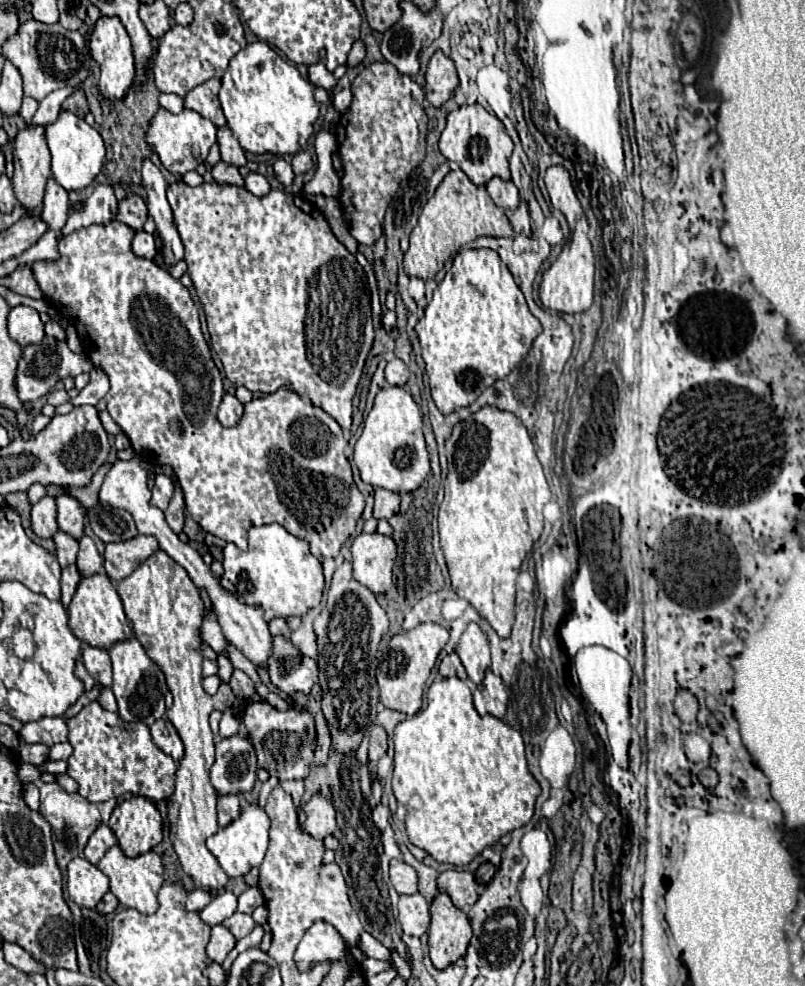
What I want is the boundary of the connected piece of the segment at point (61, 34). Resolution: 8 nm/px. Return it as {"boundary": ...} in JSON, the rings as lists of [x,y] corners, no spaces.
{"boundary":[[[35,19],[19,25],[17,33],[1,45],[1,55],[19,69],[23,77],[25,95],[37,101],[41,101],[51,91],[57,91],[61,87],[67,87],[67,85],[77,87],[87,79],[91,69],[91,55],[79,31],[63,29],[59,23],[45,25]]]}

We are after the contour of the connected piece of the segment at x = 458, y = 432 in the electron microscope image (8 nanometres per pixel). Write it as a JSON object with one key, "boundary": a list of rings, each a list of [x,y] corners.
{"boundary":[[[497,407],[479,409],[467,421],[459,423],[445,447],[449,475],[445,479],[445,499],[439,507],[439,535],[451,585],[455,593],[467,599],[495,629],[495,633],[505,639],[509,637],[515,621],[517,575],[523,559],[543,533],[543,505],[551,499],[551,491],[527,429],[509,411],[501,411]]]}

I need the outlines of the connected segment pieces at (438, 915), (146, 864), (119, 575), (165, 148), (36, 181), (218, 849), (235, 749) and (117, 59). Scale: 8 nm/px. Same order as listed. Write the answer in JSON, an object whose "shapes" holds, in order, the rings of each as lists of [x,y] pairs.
{"shapes":[[[[439,893],[431,903],[429,957],[437,969],[453,965],[467,953],[473,937],[471,923],[461,909],[455,909],[447,893]]],[[[113,845],[105,857],[99,861],[97,865],[111,881],[111,893],[119,899],[119,903],[123,907],[131,907],[131,909],[137,909],[139,913],[145,913],[145,915],[151,915],[155,913],[155,909],[159,907],[157,905],[157,893],[163,885],[163,863],[161,863],[161,857],[153,851],[149,853],[143,853],[135,859],[129,859],[125,857],[125,853]]],[[[137,535],[129,541],[109,543],[105,549],[105,571],[111,579],[121,581],[155,551],[159,551],[159,543],[151,535]]],[[[159,109],[151,121],[151,129],[147,133],[147,143],[153,145],[157,151],[161,163],[173,173],[173,175],[185,175],[187,171],[197,169],[199,163],[205,161],[209,147],[215,143],[217,127],[201,117],[197,111],[183,109],[181,113],[171,113],[167,109]]],[[[27,123],[13,139],[13,163],[15,163],[15,175],[13,175],[13,189],[19,199],[19,203],[25,209],[39,209],[43,207],[43,189],[47,183],[47,177],[51,175],[49,167],[49,153],[47,153],[47,143],[45,143],[45,127],[43,125],[33,125]]],[[[243,805],[241,815],[233,823],[219,829],[219,833],[207,839],[207,849],[217,857],[219,865],[229,877],[243,877],[249,869],[259,867],[267,853],[267,847],[269,847],[269,817],[263,809],[253,805]]],[[[233,735],[229,739],[219,739],[215,749],[215,763],[209,773],[215,793],[229,795],[251,791],[257,779],[257,757],[247,737]]],[[[99,17],[93,37],[89,43],[93,59],[101,67],[101,79],[99,79],[99,89],[105,99],[117,101],[123,99],[129,93],[129,87],[135,77],[135,63],[133,63],[133,49],[131,49],[131,39],[127,37],[127,31],[123,29],[123,23],[117,17]]]]}

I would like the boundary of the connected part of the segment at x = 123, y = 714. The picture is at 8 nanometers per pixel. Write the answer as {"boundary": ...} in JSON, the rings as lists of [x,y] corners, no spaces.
{"boundary":[[[137,639],[119,641],[109,649],[111,661],[113,661],[113,693],[119,707],[119,717],[123,721],[141,721],[145,725],[151,725],[153,721],[161,719],[165,713],[165,693],[167,683],[163,677],[163,671],[147,657],[143,645]]]}

